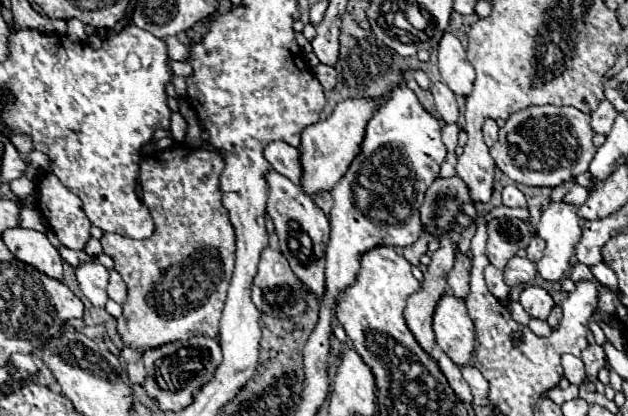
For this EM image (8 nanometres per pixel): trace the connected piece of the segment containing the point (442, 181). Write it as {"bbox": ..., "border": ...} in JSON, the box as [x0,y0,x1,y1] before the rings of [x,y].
{"bbox":[419,175,473,245],"border":[[[457,175],[449,179],[435,177],[425,193],[423,207],[419,209],[425,231],[435,239],[441,235],[451,235],[451,239],[455,239],[455,245],[459,245],[463,227],[455,223],[455,217],[457,213],[461,213],[463,203],[473,203],[463,179],[459,179]]]}

